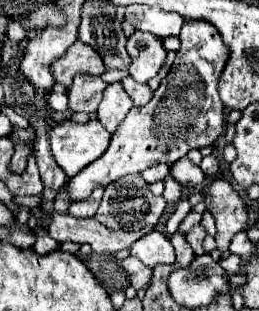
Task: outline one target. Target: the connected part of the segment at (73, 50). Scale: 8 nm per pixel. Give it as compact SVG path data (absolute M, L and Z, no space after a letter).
M75 41L67 53L53 63L53 75L57 83L63 83L65 87L71 85L75 73L89 73L89 75L101 75L105 73L103 59L99 53L95 53L93 47Z

